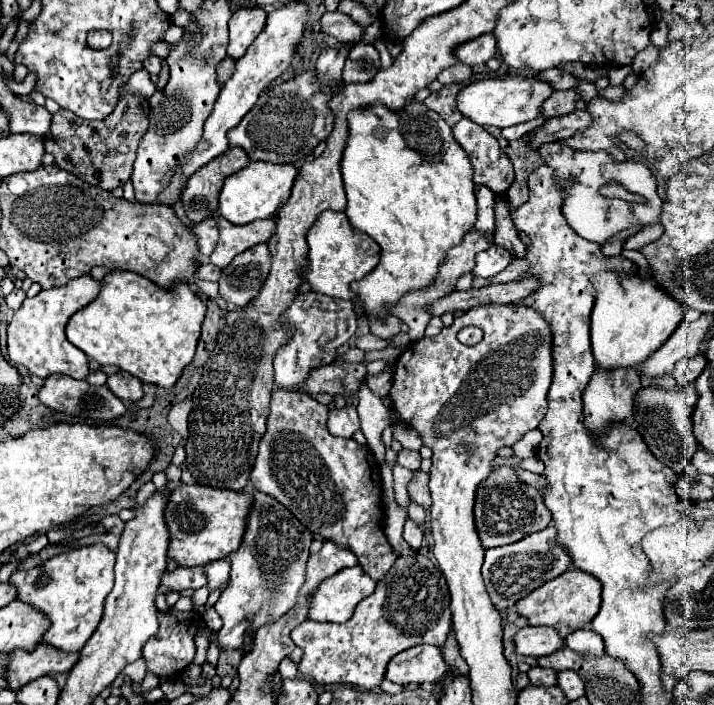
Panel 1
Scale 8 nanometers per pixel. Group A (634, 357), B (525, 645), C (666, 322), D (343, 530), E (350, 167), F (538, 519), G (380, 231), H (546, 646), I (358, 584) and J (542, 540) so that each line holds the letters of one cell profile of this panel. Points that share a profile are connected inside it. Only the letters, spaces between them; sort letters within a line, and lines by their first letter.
A C
B H
D
E G
F
I
J

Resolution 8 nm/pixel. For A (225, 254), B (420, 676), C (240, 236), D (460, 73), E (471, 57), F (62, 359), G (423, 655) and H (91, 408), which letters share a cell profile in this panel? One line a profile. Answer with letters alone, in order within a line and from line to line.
A C
B G
D
E
F
H

